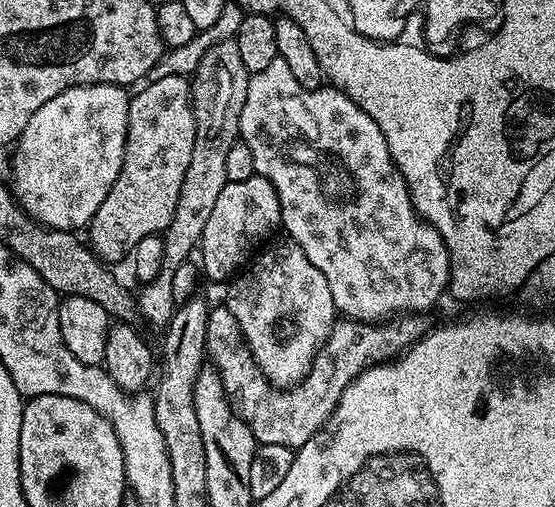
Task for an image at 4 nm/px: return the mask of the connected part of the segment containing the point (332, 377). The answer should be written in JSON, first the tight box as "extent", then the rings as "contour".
{"extent":[205,305,427,448],"contour":[[[214,305],[207,320],[205,353],[208,361],[221,374],[223,388],[229,393],[237,415],[251,428],[258,444],[283,444],[294,448],[307,444],[315,432],[324,428],[325,422],[335,412],[343,392],[365,370],[400,358],[413,343],[424,338],[427,325],[421,316],[394,316],[380,324],[341,320],[334,325],[313,358],[311,368],[298,386],[278,388],[265,379],[257,361],[241,335],[239,320],[231,316],[228,305]]]}

